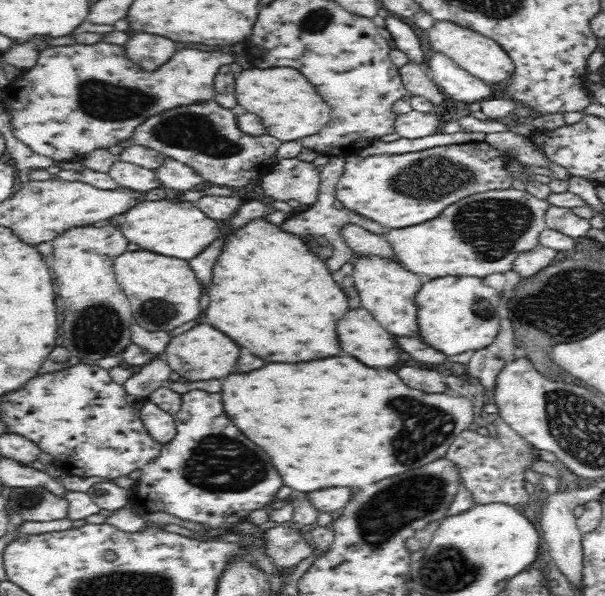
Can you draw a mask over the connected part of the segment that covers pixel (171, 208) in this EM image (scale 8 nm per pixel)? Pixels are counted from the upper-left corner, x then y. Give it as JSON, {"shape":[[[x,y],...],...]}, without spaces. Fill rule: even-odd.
{"shape":[[[157,198],[152,201],[145,200],[125,211],[124,215],[125,221],[119,229],[129,244],[134,243],[141,249],[149,249],[167,257],[177,257],[185,261],[193,259],[219,237],[217,221],[199,211],[193,202],[173,202]]]}

